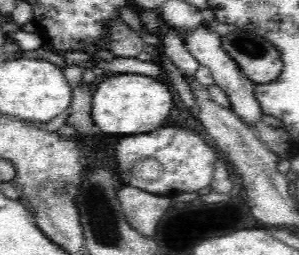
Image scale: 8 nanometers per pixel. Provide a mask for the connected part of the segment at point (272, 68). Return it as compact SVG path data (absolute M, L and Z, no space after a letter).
M237 29L221 37L221 43L253 83L265 86L280 77L280 50L264 36Z

